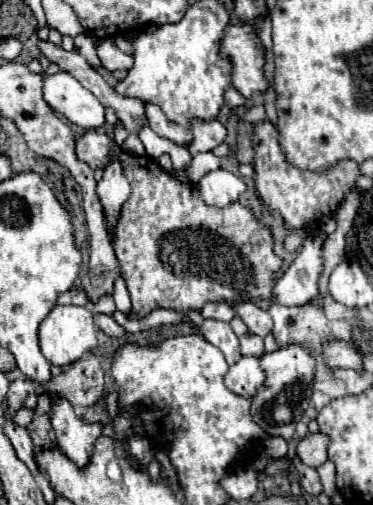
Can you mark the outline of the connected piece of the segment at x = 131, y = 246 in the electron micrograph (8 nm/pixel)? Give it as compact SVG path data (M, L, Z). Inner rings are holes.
M89 130L77 140L77 158L92 168L106 167L111 153L121 158L123 174L127 176L133 190L121 210L121 220L115 228L117 240L113 242L113 250L121 264L121 272L125 276L131 294L133 316L137 320L145 318L149 312L157 308L189 312L201 310L207 302L241 304L249 300L255 306L267 310L275 302L273 298L275 272L283 266L283 260L273 252L275 240L271 230L259 224L259 220L247 206L239 202L227 208L207 206L201 200L195 184L179 182L169 172L161 170L161 166L157 166L157 162L153 162L153 158L149 156L135 156L121 150L121 146L113 138L107 138L107 134L101 130Z

